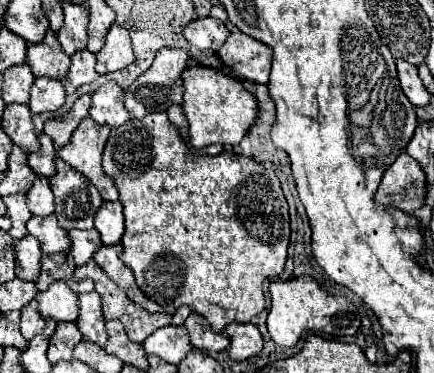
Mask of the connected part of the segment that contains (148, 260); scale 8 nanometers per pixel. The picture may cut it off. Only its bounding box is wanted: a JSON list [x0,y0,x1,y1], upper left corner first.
[102,112,290,332]

